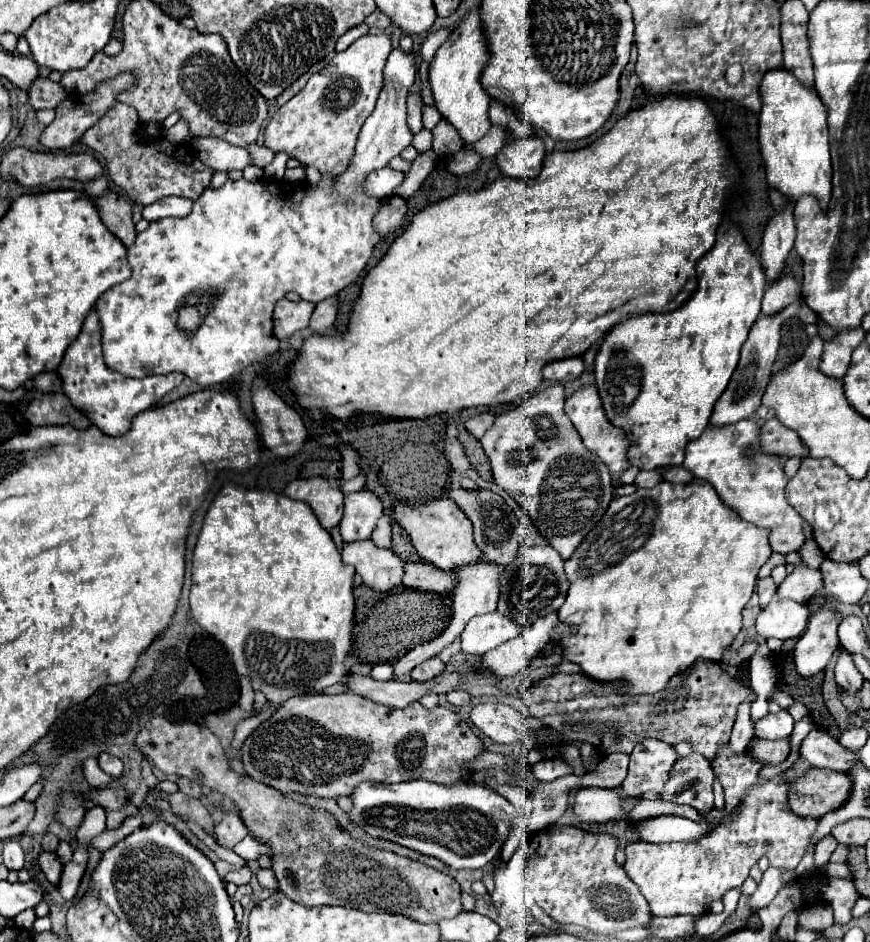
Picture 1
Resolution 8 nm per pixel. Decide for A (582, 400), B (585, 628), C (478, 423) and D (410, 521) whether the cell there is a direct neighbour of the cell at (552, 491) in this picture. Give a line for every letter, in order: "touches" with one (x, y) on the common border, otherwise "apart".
A: touches (584, 445)
B: touches (590, 529)
C: touches (488, 427)
D: apart

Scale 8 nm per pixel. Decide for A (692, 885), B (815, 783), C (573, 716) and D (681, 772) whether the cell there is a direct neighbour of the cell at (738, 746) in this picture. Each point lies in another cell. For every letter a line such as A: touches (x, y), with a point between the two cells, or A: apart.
A: touches (735, 752)
B: apart
C: touches (735, 719)
D: apart

